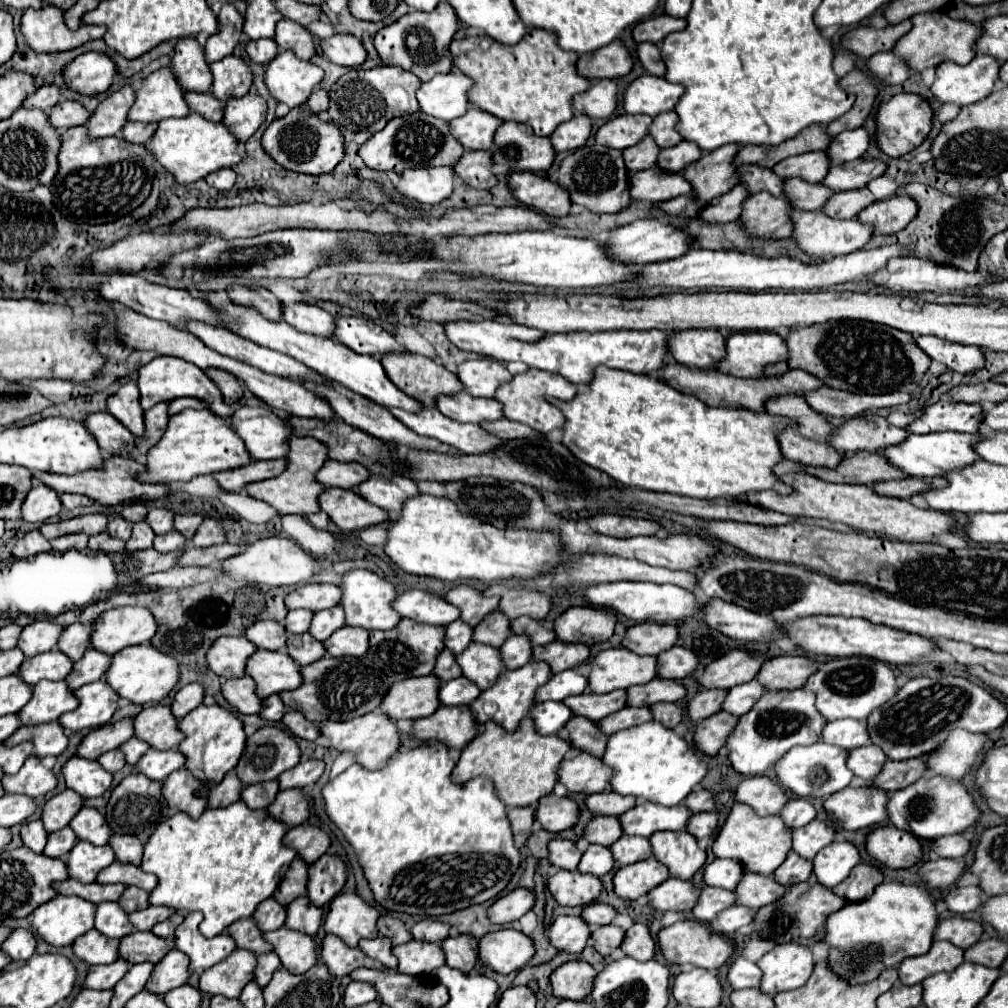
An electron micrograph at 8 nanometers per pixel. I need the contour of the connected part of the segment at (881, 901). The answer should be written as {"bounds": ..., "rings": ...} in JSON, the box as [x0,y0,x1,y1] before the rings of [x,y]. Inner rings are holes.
{"bounds":[826,883,938,983],"rings":[[[880,883],[866,901],[846,903],[826,921],[826,943],[830,945],[828,963],[850,983],[866,983],[880,975],[882,969],[898,967],[902,959],[924,955],[938,925],[936,903],[924,885]]]}

